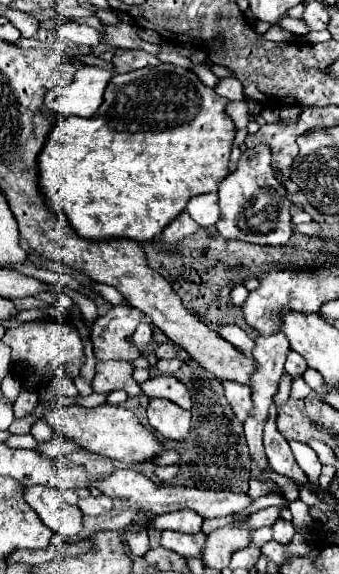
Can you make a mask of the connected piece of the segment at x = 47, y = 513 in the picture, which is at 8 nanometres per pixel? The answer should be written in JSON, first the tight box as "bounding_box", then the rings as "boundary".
{"bounding_box":[24,487,84,539],"boundary":[[[26,487],[24,499],[54,533],[60,533],[66,539],[74,539],[82,533],[84,515],[80,507],[68,505],[54,487]]]}

